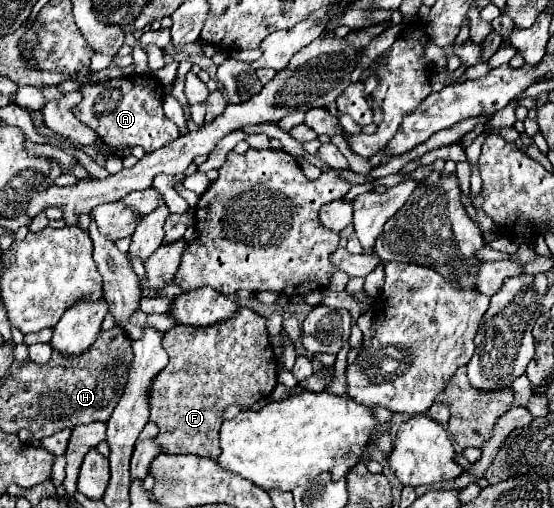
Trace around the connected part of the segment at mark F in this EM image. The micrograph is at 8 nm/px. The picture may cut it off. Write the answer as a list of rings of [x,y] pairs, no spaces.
[[[239,309],[237,317],[233,317],[233,321],[227,321],[225,325],[175,325],[165,333],[163,347],[169,355],[169,363],[159,371],[149,389],[149,421],[159,427],[155,443],[163,453],[191,453],[199,457],[219,459],[219,429],[223,423],[225,407],[239,405],[243,411],[247,411],[253,403],[269,397],[277,385],[277,361],[269,343],[265,317],[253,313],[251,309]]]

